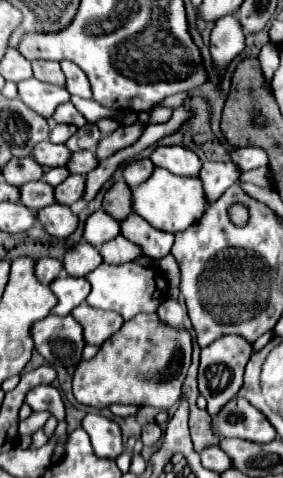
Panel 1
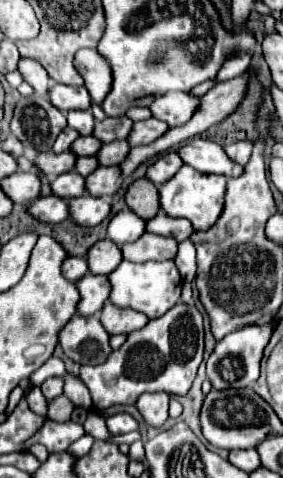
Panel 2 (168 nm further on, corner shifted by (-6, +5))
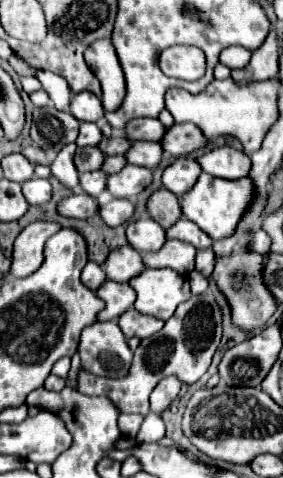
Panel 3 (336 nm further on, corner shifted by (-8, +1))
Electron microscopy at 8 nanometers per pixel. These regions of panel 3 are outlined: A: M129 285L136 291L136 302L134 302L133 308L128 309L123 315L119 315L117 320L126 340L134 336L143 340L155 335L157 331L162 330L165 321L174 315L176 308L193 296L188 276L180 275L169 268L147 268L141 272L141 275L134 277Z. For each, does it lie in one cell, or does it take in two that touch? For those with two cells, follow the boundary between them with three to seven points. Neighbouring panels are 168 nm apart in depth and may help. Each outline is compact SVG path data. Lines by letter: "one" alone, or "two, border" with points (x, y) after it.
A: two, border (133, 308), (151, 316), (156, 316), (164, 322)

